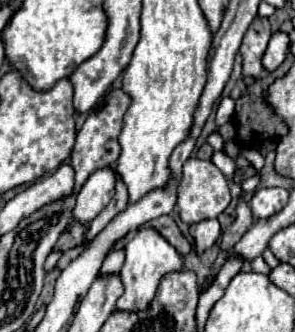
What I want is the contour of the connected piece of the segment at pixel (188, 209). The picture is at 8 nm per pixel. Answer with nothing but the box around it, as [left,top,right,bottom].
[177,158,231,224]

